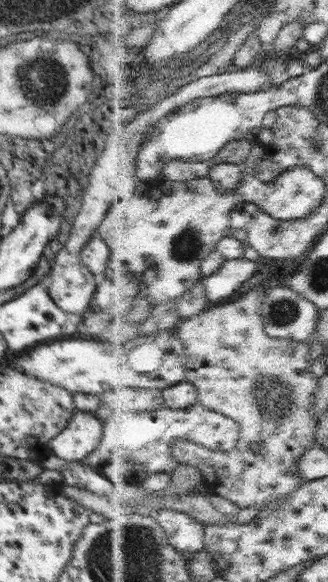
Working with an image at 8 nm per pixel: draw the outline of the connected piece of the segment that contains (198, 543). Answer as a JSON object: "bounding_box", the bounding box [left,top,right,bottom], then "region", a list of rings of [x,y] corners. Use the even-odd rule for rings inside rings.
{"bounding_box":[155,509,207,553],"region":[[[158,509],[155,512],[159,522],[167,530],[172,545],[190,553],[206,549],[207,524],[177,510]]]}

